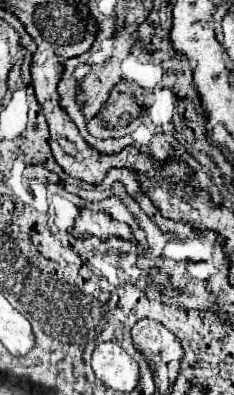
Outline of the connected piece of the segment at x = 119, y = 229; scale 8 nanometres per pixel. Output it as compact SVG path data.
M88 207L78 209L78 215L70 227L70 233L76 239L98 237L100 241L106 241L110 237L122 237L126 241L136 241L132 235L132 229L126 223L112 219L112 215L104 211L92 211Z

